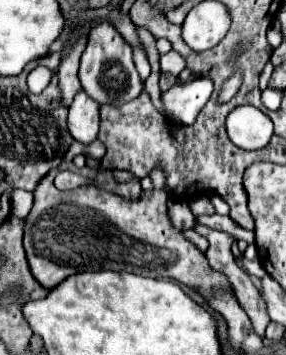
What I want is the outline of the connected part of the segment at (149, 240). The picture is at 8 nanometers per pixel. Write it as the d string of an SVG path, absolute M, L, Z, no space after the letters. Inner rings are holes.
M154 168L151 178L153 190L143 190L137 200L119 198L97 186L79 186L61 192L53 186L57 170L35 188L35 204L25 218L23 246L31 274L47 290L63 282L67 276L87 270L125 270L139 276L171 278L195 288L201 294L211 290L231 290L223 274L209 268L205 254L179 232L169 214L169 195L163 190L161 168ZM73 204L73 206L69 206ZM51 212L87 212L87 214L51 214Z

